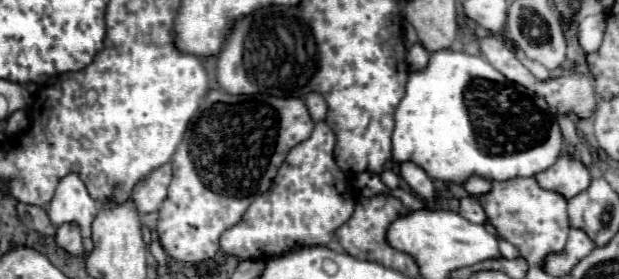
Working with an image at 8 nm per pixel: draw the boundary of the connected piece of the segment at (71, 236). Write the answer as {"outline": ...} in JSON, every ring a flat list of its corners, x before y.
{"outline":[[65,223,57,229,57,243,61,247,65,247,65,251,73,253,73,255,81,255,83,249,83,237,81,237,81,229,77,223]]}

